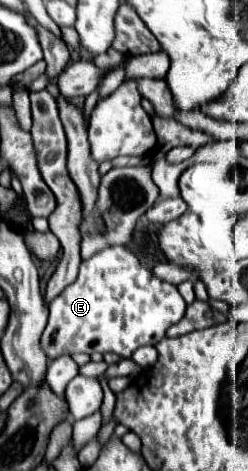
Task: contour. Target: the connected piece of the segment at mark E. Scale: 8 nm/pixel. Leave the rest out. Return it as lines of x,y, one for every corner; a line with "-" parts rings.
107,247
85,259
75,283
49,303
49,323
41,337
47,361
73,353
117,353
131,357
143,345
155,345
185,315
187,303
177,287
157,279
127,247

